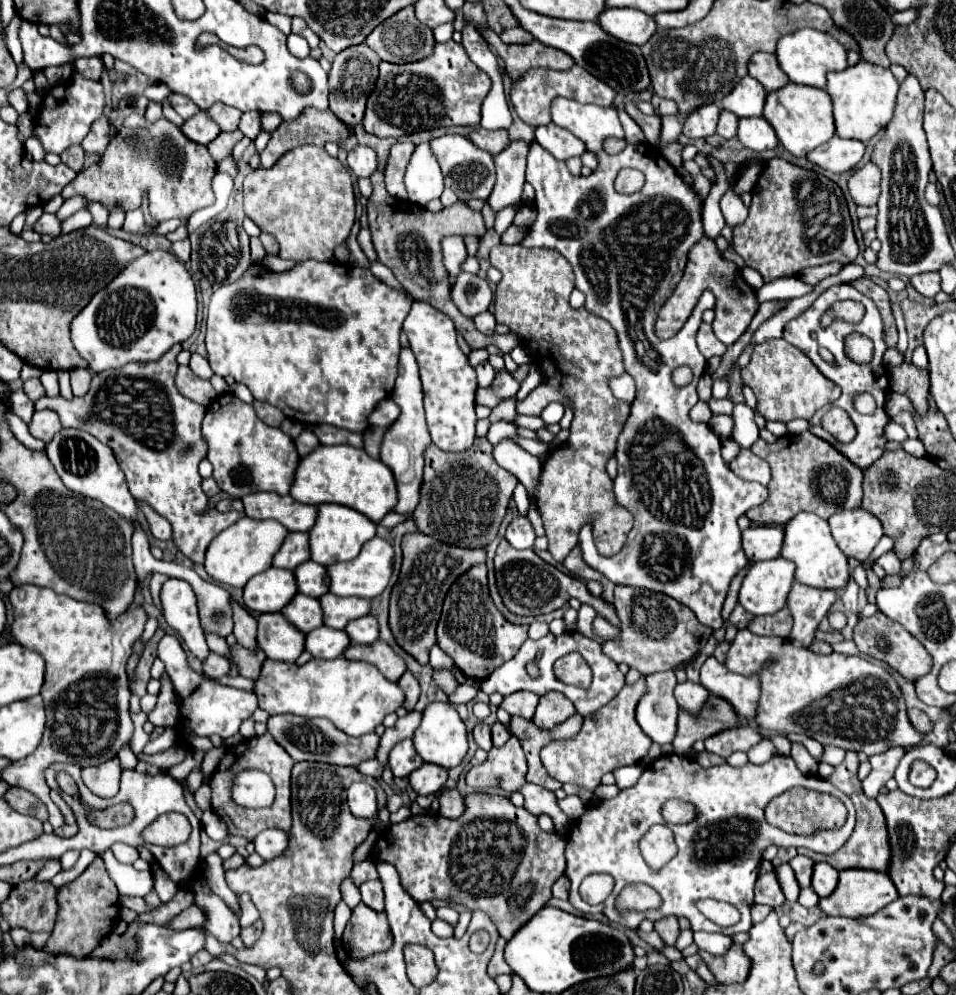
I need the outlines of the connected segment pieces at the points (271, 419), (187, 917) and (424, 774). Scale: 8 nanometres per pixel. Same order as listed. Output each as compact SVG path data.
M253 401L253 407L255 407L257 415L259 415L269 427L279 427L279 425L283 423L283 419L285 419L285 415L283 415L277 407L273 407L273 405L269 405L269 403Z
M191 905L181 915L177 915L169 927L179 931L179 929L189 929L189 927L201 927L201 925L203 925L203 913L195 905Z
M423 763L409 775L409 785L417 795L435 795L447 781L447 769L435 763Z

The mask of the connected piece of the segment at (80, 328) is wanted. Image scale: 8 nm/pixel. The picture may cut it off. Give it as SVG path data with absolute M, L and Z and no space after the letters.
M149 251L119 271L103 291L73 319L71 341L93 373L129 361L155 361L195 329L195 283L185 265L169 251Z

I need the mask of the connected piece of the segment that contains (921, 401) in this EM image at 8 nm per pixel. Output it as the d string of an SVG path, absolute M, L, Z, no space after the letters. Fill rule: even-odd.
M901 363L899 367L891 369L891 391L903 393L911 399L921 415L927 411L927 397L929 397L929 371L919 369L913 363Z

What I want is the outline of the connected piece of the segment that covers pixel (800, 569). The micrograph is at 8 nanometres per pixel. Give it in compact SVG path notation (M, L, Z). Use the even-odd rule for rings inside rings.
M799 513L785 525L783 557L797 565L797 581L817 589L843 589L849 581L849 565L843 551L837 547L827 521L815 513Z

